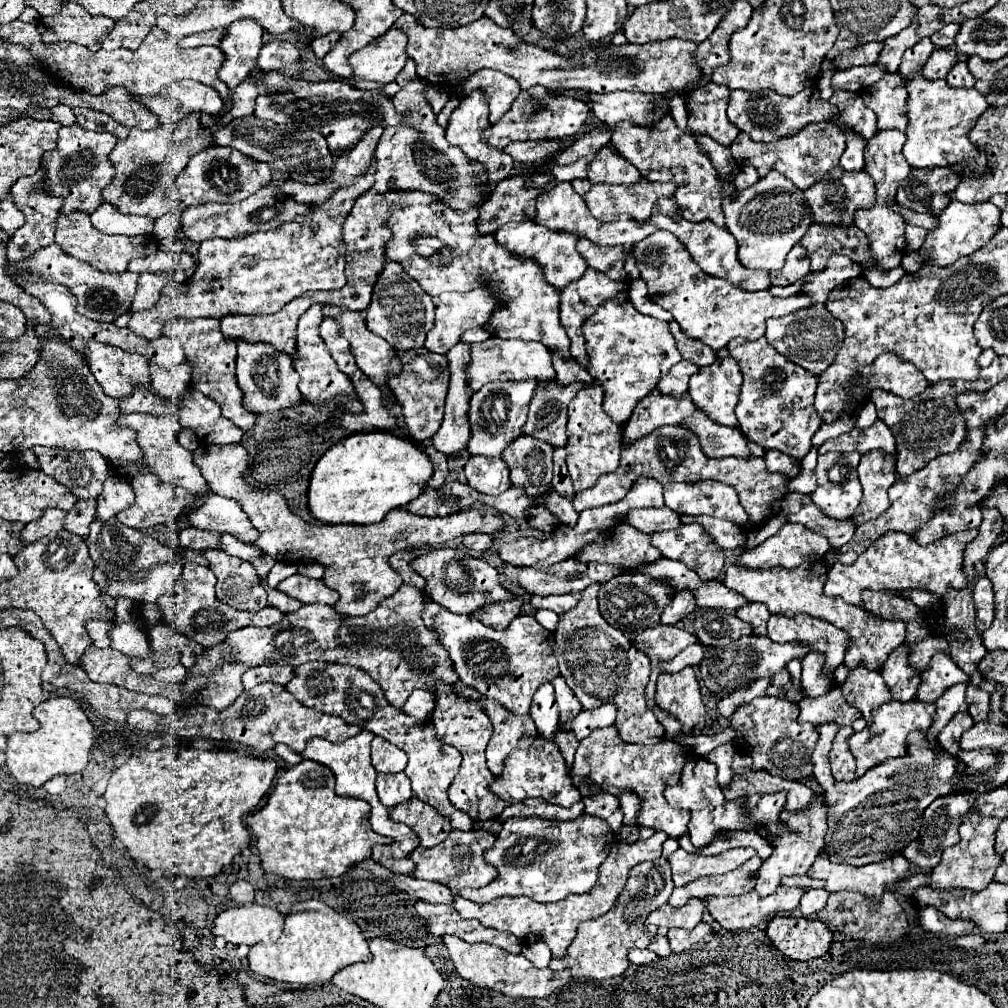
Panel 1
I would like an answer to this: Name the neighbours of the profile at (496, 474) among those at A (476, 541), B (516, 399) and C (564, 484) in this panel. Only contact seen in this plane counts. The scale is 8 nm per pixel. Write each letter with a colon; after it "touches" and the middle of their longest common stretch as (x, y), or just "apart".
A: apart
B: touches (485, 457)
C: apart

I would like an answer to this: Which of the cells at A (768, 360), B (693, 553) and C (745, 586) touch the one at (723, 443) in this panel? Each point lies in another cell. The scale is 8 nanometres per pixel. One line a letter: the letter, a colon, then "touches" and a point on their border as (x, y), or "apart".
A: touches (741, 430)
B: apart
C: apart

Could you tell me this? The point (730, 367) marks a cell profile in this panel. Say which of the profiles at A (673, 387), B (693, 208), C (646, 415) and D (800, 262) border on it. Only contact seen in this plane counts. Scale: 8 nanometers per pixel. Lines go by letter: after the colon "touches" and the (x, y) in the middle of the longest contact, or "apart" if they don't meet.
A: touches (690, 378)
B: apart
C: touches (691, 400)
D: apart

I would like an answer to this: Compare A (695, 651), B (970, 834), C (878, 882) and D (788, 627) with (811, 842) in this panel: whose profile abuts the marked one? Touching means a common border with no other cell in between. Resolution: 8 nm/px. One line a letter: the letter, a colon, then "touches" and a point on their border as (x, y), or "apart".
A: apart
B: apart
C: touches (813, 863)
D: apart

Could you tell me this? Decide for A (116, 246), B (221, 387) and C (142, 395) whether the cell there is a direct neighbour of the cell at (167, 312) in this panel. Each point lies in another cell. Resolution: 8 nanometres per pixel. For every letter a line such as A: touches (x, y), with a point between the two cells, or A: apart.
A: apart
B: touches (189, 318)
C: apart

